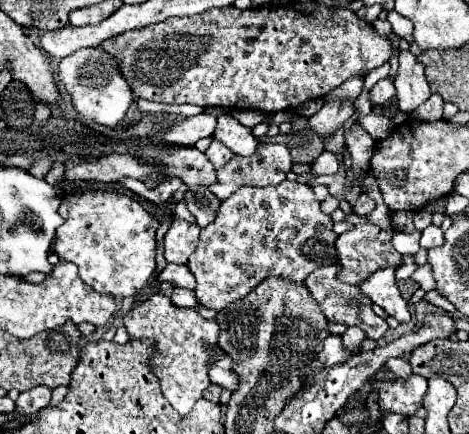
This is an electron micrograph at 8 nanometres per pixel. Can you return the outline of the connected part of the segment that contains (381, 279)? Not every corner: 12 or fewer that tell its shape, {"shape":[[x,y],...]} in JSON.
{"shape":[[394,267],[374,271],[358,289],[400,323],[410,321]]}

